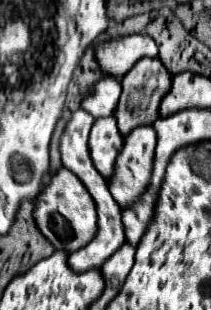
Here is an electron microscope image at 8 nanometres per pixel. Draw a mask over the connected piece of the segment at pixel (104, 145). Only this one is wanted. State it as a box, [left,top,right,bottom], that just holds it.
[88,117,124,179]

